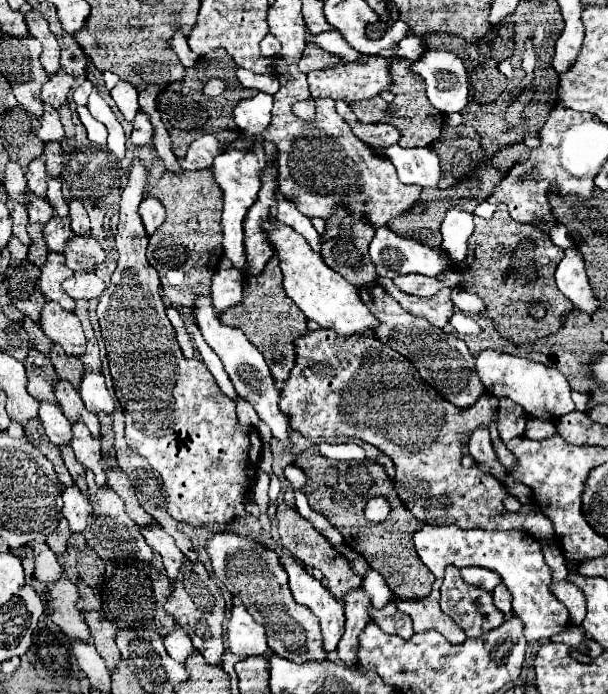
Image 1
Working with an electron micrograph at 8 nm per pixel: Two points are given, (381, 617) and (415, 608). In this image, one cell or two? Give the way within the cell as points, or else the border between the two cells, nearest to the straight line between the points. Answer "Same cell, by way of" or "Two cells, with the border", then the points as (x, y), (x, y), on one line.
Two cells, with the border (395, 599), (398, 610), (403, 611), (403, 613), (409, 615), (409, 617), (412, 619), (413, 627), (416, 632)

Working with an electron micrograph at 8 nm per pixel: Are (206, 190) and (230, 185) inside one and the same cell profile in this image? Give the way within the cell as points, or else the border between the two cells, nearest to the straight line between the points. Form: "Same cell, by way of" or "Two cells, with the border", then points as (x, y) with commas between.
Two cells, with the border (211, 168), (214, 173), (214, 182), (221, 187), (224, 201), (221, 219), (224, 257), (219, 261), (220, 268)

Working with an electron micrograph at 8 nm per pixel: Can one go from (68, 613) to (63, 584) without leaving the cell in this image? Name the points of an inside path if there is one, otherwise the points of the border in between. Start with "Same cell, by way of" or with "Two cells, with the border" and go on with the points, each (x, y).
Same cell, by way of (66, 599)

